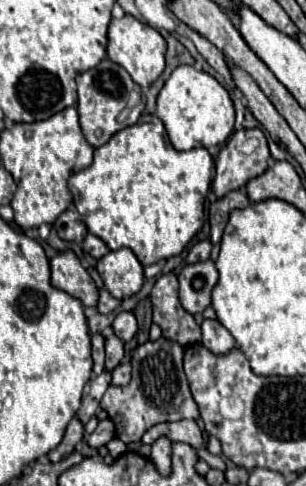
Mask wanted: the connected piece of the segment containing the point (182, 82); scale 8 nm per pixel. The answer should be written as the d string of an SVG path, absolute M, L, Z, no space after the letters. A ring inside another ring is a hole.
M179 65L157 95L157 117L165 123L169 141L177 151L189 151L195 147L209 149L225 143L233 133L235 109L229 93L215 77L197 71L191 65Z

